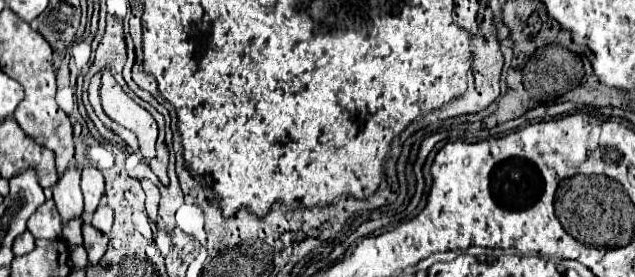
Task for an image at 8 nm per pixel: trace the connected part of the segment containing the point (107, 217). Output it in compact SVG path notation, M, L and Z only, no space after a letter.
M100 206L92 216L92 224L96 226L96 230L100 230L104 234L110 234L112 222L114 222L114 212L108 206Z

